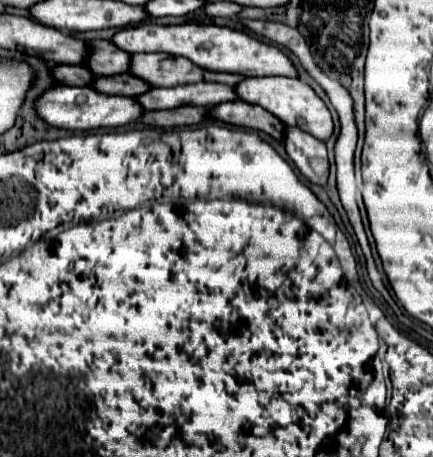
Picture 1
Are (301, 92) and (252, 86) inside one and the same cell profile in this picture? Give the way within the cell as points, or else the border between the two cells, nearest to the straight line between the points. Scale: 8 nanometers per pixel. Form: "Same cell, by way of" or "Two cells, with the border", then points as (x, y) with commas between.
Same cell, by way of (277, 85)

